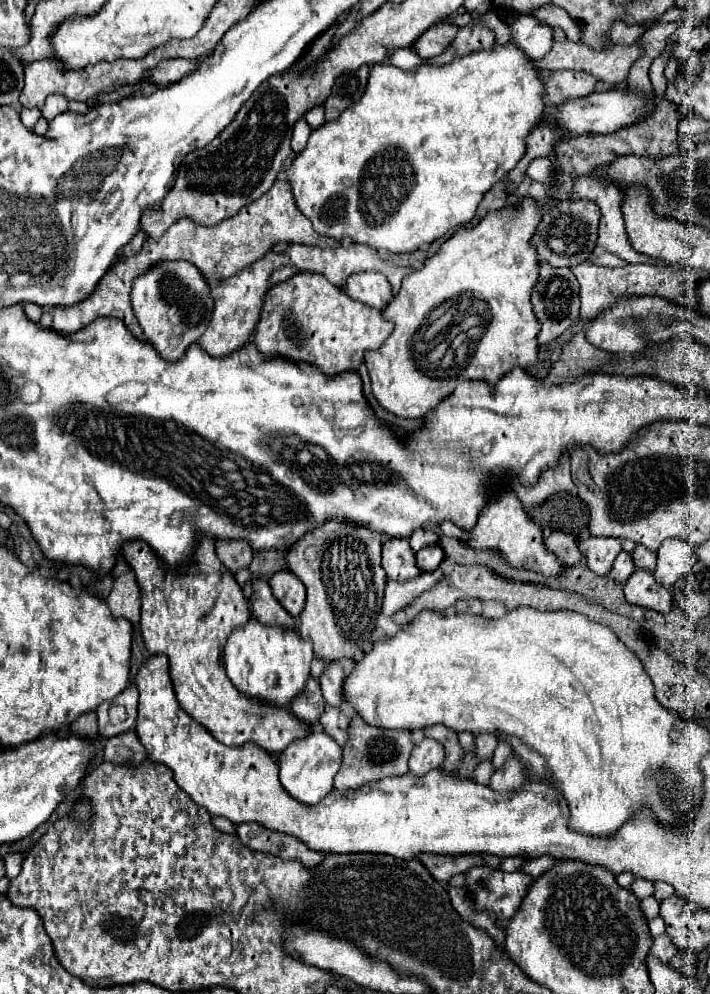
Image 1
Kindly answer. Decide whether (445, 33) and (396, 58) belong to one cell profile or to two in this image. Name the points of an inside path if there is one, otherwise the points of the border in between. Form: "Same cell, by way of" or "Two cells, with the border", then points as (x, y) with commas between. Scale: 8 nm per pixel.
Two cells, with the border (414, 46), (417, 48), (419, 55), (425, 61)

